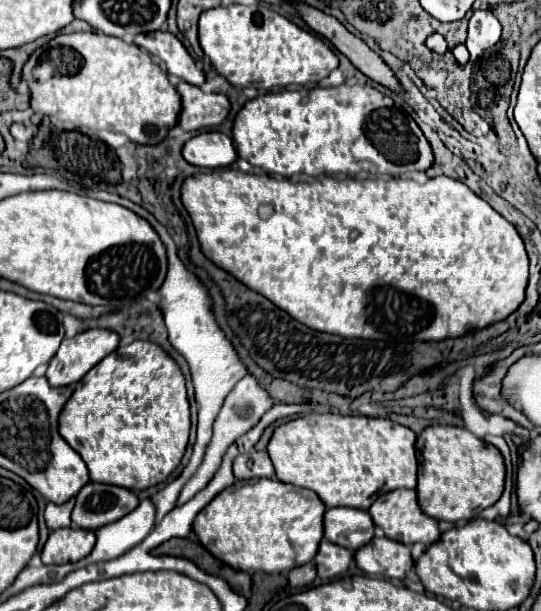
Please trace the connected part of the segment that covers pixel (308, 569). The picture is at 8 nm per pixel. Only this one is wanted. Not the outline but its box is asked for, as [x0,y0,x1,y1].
[289,562,317,586]

